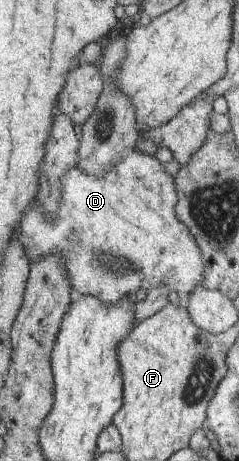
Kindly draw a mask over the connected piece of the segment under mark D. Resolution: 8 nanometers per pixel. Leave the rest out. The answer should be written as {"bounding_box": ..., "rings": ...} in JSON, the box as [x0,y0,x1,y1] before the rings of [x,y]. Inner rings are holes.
{"bounding_box":[19,148,206,305],"rings":[[[136,148],[128,151],[123,160],[119,161],[107,174],[101,177],[92,177],[82,173],[76,166],[63,176],[62,191],[60,194],[59,205],[56,206],[55,220],[50,221],[49,217],[41,212],[38,201],[32,202],[29,208],[25,210],[25,214],[21,217],[19,231],[25,249],[29,249],[29,252],[40,257],[44,255],[61,255],[64,258],[65,270],[68,270],[69,282],[72,286],[72,295],[74,297],[80,295],[93,295],[94,297],[102,300],[106,305],[116,305],[119,301],[122,301],[123,297],[133,296],[136,290],[153,290],[153,287],[160,286],[161,282],[168,286],[168,291],[176,291],[177,294],[190,294],[201,284],[206,272],[206,265],[202,259],[201,251],[196,243],[193,234],[191,234],[189,228],[187,228],[176,215],[176,204],[178,196],[174,185],[173,176],[167,174],[162,166],[163,163],[159,162],[155,157],[146,155],[137,151]]]}

